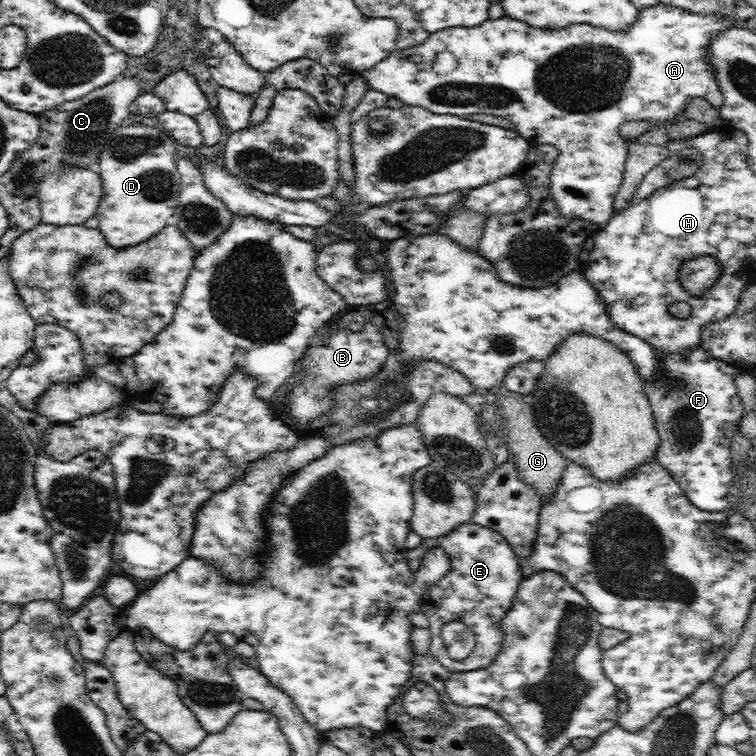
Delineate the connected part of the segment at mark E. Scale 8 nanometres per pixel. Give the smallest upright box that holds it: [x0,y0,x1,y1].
[405,521,526,673]

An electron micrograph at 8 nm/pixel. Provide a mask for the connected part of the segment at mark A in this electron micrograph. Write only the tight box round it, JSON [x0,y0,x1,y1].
[362,4,736,228]

